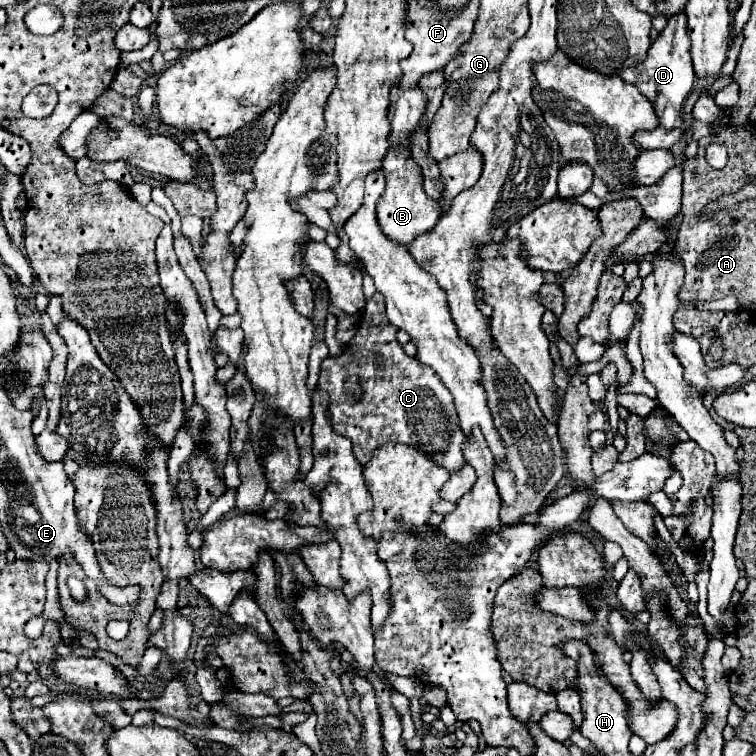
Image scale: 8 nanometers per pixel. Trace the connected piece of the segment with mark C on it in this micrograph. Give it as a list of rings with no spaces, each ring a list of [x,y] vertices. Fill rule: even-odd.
[[[376,291],[374,297],[366,301],[358,331],[346,345],[344,353],[336,359],[322,361],[318,387],[330,393],[328,407],[332,429],[352,439],[354,455],[360,465],[366,465],[376,449],[386,443],[406,443],[422,453],[428,453],[428,457],[448,473],[460,471],[466,465],[466,437],[458,425],[452,395],[432,369],[420,365],[402,351],[396,341],[396,331],[398,329],[392,329],[384,313],[384,297]],[[350,375],[360,377],[360,399],[346,389],[346,379]]]

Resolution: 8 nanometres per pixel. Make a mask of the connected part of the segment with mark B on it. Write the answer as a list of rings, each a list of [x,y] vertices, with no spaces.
[[[386,153],[384,157],[384,175],[386,175],[386,189],[378,201],[378,223],[384,231],[384,235],[392,241],[396,241],[402,247],[410,247],[410,243],[428,231],[434,229],[434,225],[440,219],[440,205],[428,197],[422,189],[422,173],[416,161],[402,153]]]

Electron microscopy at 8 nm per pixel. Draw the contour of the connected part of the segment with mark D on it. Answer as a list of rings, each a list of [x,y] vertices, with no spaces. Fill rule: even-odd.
[[[680,11],[668,19],[668,25],[660,33],[654,35],[644,65],[636,65],[622,73],[626,83],[636,85],[644,95],[648,95],[648,99],[656,105],[660,125],[668,129],[682,127],[682,105],[694,87],[694,73],[688,49],[690,41],[688,41],[686,13]]]

